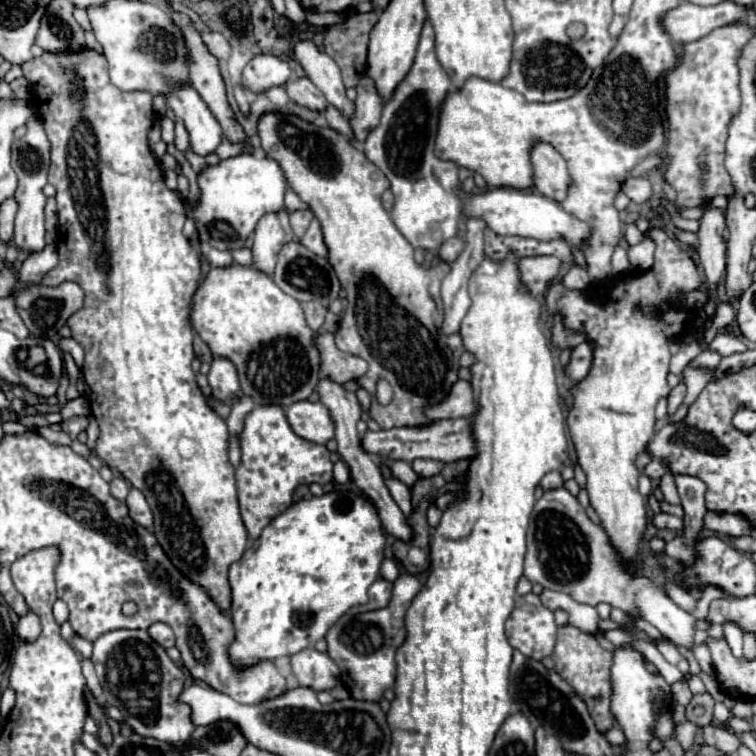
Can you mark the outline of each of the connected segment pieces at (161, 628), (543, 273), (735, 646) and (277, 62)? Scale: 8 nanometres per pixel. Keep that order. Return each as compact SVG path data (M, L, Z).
M153 623L153 625L147 629L147 633L151 635L151 639L153 639L155 643L159 643L159 645L165 647L165 649L169 649L169 647L175 645L175 635L173 635L173 631L171 631L171 627L169 627L167 623Z
M523 257L517 261L519 279L531 295L543 295L559 275L559 265L557 257Z
M727 623L723 637L725 637L731 653L733 653L735 657L741 657L741 655L743 655L743 633L741 633L741 629L739 629L737 625Z
M255 55L243 69L241 85L255 95L265 93L271 87L285 85L291 77L291 65L275 55Z

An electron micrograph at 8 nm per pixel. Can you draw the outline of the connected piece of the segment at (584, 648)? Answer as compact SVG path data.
M563 625L559 627L557 633L557 645L553 651L553 659L555 659L555 671L575 689L575 693L585 701L599 733L607 733L613 725L615 719L611 715L611 665L613 665L613 653L603 649L599 645L599 641L595 639L595 635L583 633L581 629L573 627L573 625Z

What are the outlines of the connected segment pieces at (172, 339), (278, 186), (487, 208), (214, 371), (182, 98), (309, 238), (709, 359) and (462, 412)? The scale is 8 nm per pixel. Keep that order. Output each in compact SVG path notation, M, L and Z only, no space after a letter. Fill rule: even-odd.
M91 49L85 51L71 51L71 53L43 53L39 59L31 59L29 63L21 65L23 75L31 81L33 91L35 91L35 99L37 99L37 111L39 117L43 119L47 137L53 145L51 151L51 169L49 169L49 183L57 187L57 209L59 209L59 237L57 237L57 249L59 249L59 265L55 269L51 269L51 273L47 273L43 277L43 285L59 285L63 281L75 281L77 285L83 287L85 291L85 305L83 309L79 309L79 313L71 315L67 319L67 325L73 333L73 339L83 347L85 351L85 381L91 389L89 395L89 403L91 403L91 413L95 415L101 433L97 439L97 447L95 453L115 471L119 471L135 489L139 489L151 511L155 517L155 527L153 527L153 535L157 537L159 545L163 547L163 551L167 553L167 557L171 559L171 563L183 573L183 577L187 577L191 583L203 587L209 595L209 599L213 599L213 603L217 603L217 607L221 611L225 611L229 615L231 609L231 587L227 581L227 569L231 563L239 561L239 557L243 555L243 551L247 549L247 529L241 521L239 515L239 505L237 505L237 487L235 487L235 469L229 463L227 457L227 449L229 449L229 429L225 419L221 419L205 401L197 381L195 381L195 373L191 369L191 361L195 359L193 353L193 327L189 323L189 301L193 297L193 293L199 287L199 253L191 247L189 239L181 233L183 223L185 223L185 203L181 201L177 191L167 189L165 181L163 181L163 169L159 167L159 161L153 157L149 145L147 145L147 133L155 121L155 113L153 113L153 97L151 93L143 93L143 91L121 91L117 89L107 75L107 59Z
M239 155L207 167L199 175L199 187L203 197L195 209L187 205L187 215L195 219L201 241L207 241L215 249L233 251L243 247L265 213L277 213L285 207L285 175L279 163L267 155Z
M487 189L479 195L473 195L465 201L463 213L467 217L483 217L487 221L487 227L499 235L519 235L519 237L533 237L539 241L553 241L553 239L565 239L569 245L581 249L583 243L591 235L591 227L583 225L583 221L575 221L569 213L563 211L563 207L557 201L551 201L549 197L543 197L537 191L521 191L521 189Z
M215 357L215 361L211 363L211 371L209 371L207 379L213 387L213 397L219 401L229 401L239 391L237 369L225 357Z
M189 85L171 89L167 95L167 105L175 117L183 121L189 133L191 151L203 157L215 153L223 141L223 129L199 93Z
M317 219L311 221L307 233L301 237L301 243L303 243L307 249L311 249L311 253L315 253L315 255L319 255L319 257L327 257L327 253L329 253L327 245L325 245L325 241L323 241L321 225L319 225Z
M705 349L697 359L693 359L691 363L707 363L707 367L717 367L721 361L721 355L711 351L711 349Z
M459 379L451 393L445 397L443 403L427 409L427 417L433 421L439 419L459 419L459 417L473 417L477 413L477 403L473 399L473 389L469 381Z

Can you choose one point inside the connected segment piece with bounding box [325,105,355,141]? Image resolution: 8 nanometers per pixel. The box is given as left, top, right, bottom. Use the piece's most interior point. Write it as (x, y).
(335, 122)

